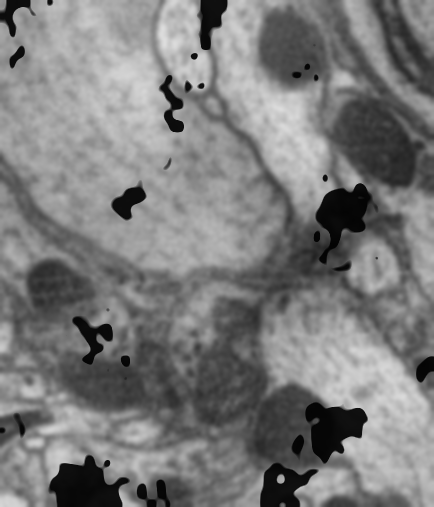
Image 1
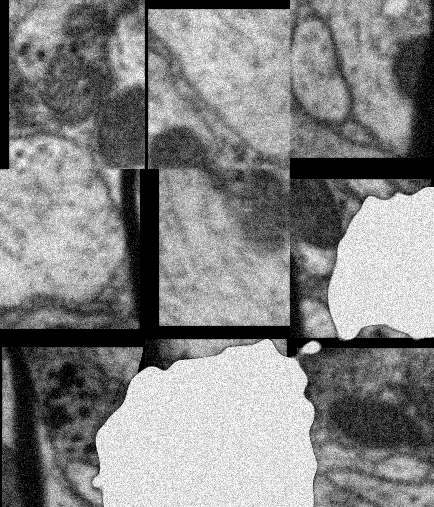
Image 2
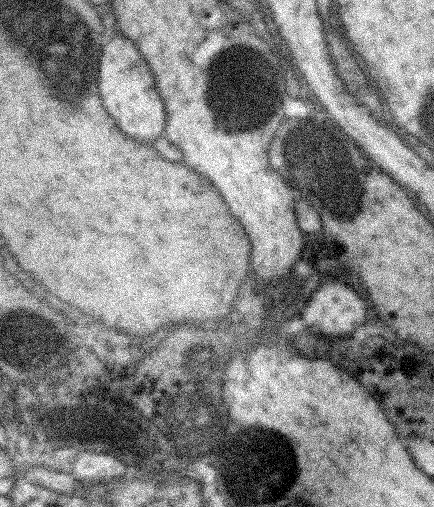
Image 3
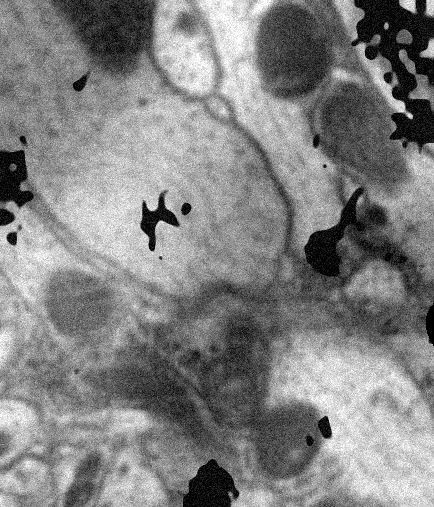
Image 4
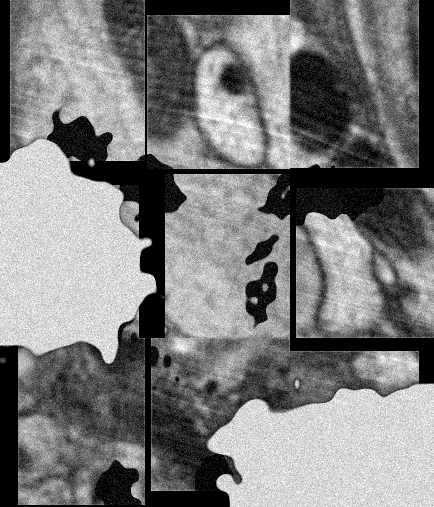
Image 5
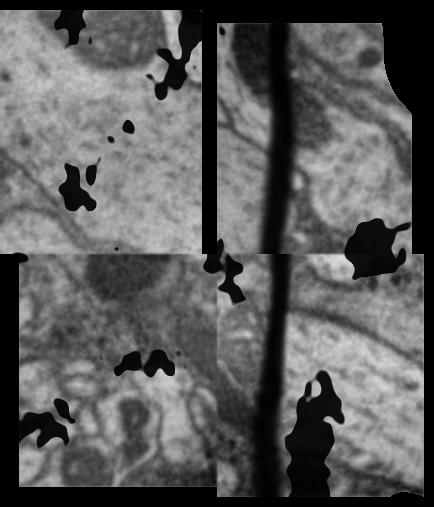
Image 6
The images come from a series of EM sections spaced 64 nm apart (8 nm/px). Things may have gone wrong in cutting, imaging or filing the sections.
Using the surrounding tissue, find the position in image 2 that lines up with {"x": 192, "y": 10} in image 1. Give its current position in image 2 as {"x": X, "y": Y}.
{"x": 324, "y": 35}

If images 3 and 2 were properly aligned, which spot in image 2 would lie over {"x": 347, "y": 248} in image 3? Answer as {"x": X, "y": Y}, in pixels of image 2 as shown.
{"x": 323, "y": 272}

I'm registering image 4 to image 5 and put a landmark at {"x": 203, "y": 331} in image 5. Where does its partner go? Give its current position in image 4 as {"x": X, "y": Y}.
{"x": 156, "y": 276}

